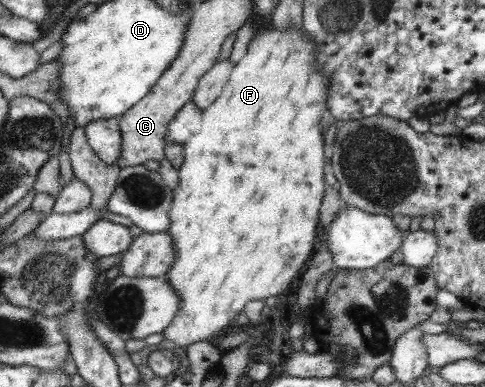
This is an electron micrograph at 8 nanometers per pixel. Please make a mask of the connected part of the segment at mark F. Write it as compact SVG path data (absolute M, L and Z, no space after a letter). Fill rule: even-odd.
M267 23L249 41L246 53L233 64L228 82L224 84L221 94L214 100L214 103L202 110L201 127L191 135L181 146L183 147L183 162L178 171L178 187L174 189L173 206L169 208L169 230L166 232L173 241L172 267L164 275L164 280L170 283L180 299L180 307L174 315L172 322L162 330L163 339L172 341L176 347L186 349L188 345L196 341L214 341L224 335L224 329L228 327L230 319L234 319L248 301L254 299L266 299L274 297L288 287L296 271L302 267L304 259L308 257L308 251L312 249L312 239L314 239L314 227L318 223L318 209L324 191L324 181L322 181L322 133L320 133L320 117L326 109L324 99L328 96L328 77L316 71L314 67L314 43L310 41L310 35L304 31L278 31L276 27Z

